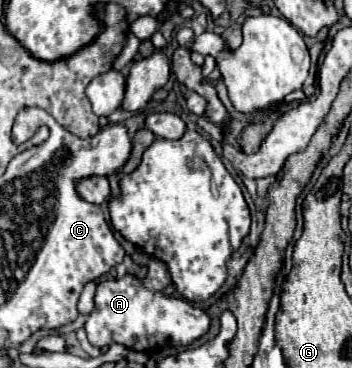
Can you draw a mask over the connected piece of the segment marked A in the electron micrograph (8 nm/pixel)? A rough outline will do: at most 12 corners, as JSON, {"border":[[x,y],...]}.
{"border":[[168,265],[98,283],[86,319],[94,347],[186,345],[210,317],[166,295]]}

